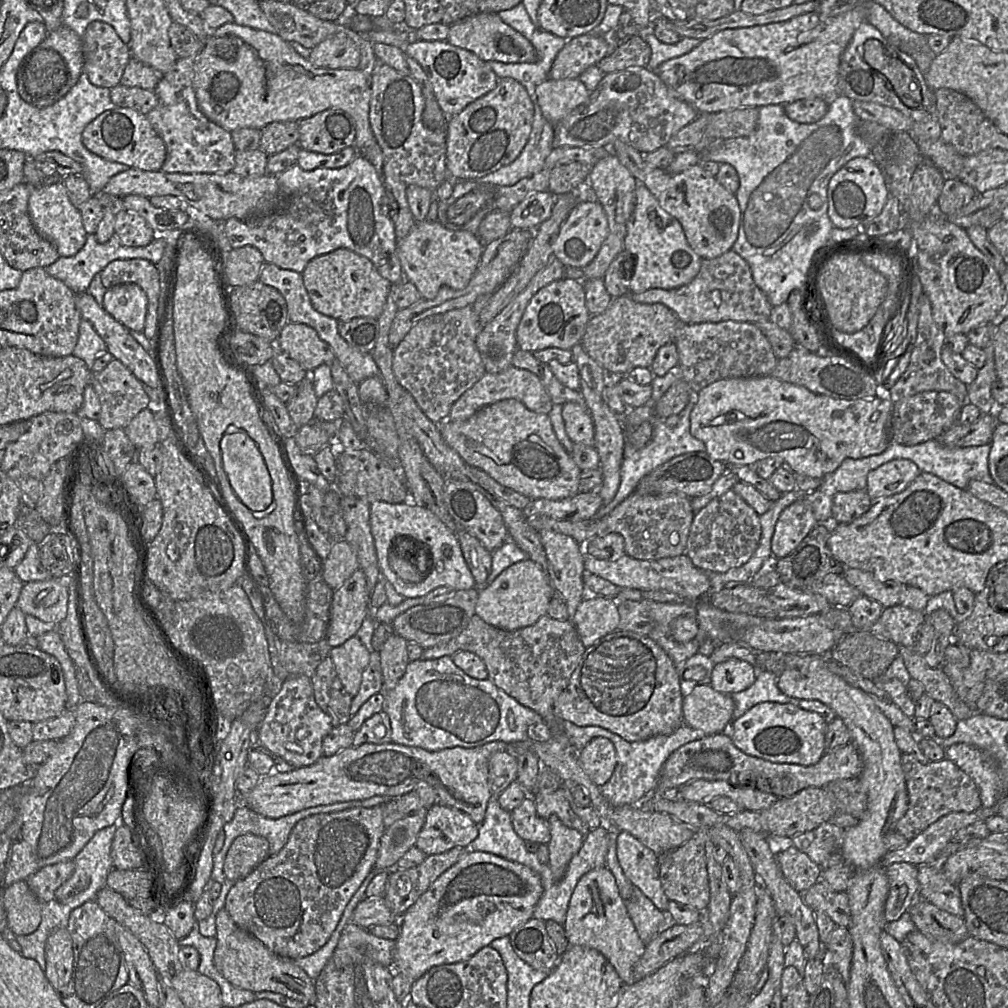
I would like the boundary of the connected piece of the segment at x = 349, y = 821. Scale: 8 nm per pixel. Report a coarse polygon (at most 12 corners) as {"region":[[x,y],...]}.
{"region":[[383,803],[300,820],[224,908],[316,952],[374,868]]}

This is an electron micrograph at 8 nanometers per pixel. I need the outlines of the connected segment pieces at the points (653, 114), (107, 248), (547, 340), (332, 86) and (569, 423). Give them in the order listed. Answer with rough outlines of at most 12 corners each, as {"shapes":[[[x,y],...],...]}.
{"shapes":[[[646,67],[606,74],[552,147],[642,154],[699,112]],[[114,233],[106,243],[88,234],[74,256],[60,256],[45,271],[75,294],[110,262],[146,259],[157,264],[170,237],[127,247]],[[583,281],[541,288],[516,330],[536,352],[581,343],[591,315]],[[234,22],[193,67],[200,110],[233,131],[341,109],[376,141],[371,83]],[[563,405],[562,416],[574,444],[593,446],[595,427],[587,407]]]}

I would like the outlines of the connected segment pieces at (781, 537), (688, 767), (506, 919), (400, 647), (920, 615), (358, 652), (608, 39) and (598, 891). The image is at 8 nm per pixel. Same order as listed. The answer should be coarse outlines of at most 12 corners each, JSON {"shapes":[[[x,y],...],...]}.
{"shapes":[[[803,498],[785,508],[771,540],[788,556],[817,524]],[[727,732],[671,753],[651,796],[692,780],[724,780],[788,797],[857,777],[852,742],[813,765],[775,763]],[[468,850],[399,919],[415,981],[533,918],[540,876]],[[390,635],[378,651],[384,690],[396,686],[410,662],[408,642]],[[887,607],[867,632],[912,648],[924,612]],[[355,635],[332,647],[329,656],[354,697],[371,651]],[[613,32],[568,39],[547,79],[578,78],[613,51]],[[606,865],[580,878],[563,926],[624,984],[647,945]]]}

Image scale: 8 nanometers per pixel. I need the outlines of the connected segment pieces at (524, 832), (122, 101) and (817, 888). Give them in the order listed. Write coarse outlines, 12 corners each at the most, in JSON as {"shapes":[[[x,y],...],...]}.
{"shapes":[[[527,796],[511,812],[516,834],[525,842],[547,844],[548,820]],[[126,87],[110,89],[117,107],[144,115],[159,103],[153,90]],[[819,880],[803,893],[810,909],[827,914],[848,929],[846,891]]]}

